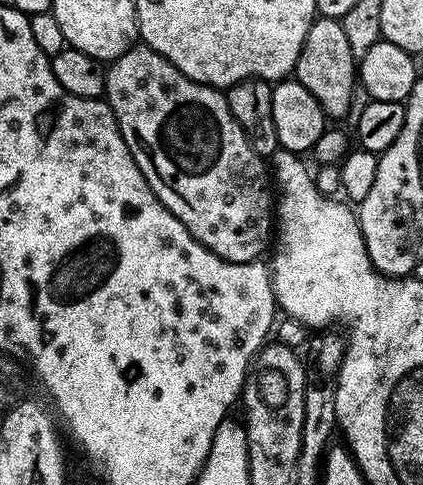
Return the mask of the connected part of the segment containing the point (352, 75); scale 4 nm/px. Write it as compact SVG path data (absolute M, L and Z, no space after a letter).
M319 17L309 27L309 35L305 35L305 43L301 47L301 55L295 64L294 80L300 81L317 99L328 118L343 117L351 109L351 96L357 93L357 59L349 49L345 39L342 20L333 17Z

